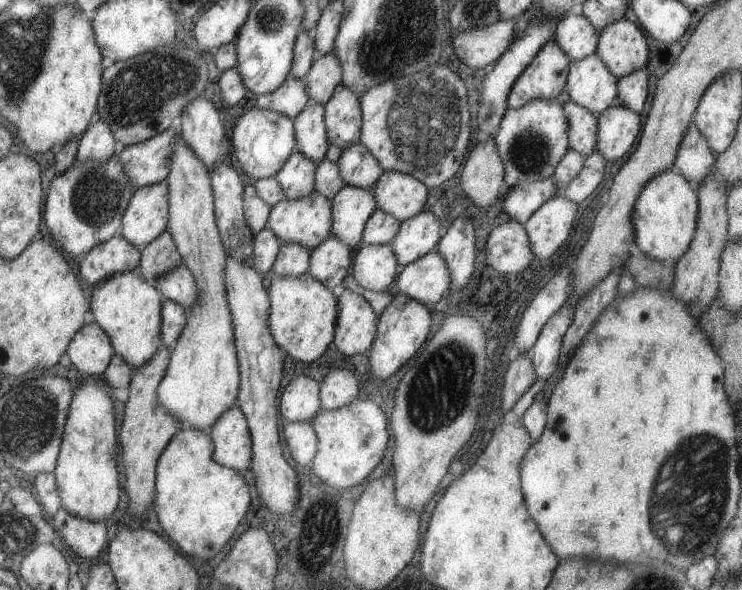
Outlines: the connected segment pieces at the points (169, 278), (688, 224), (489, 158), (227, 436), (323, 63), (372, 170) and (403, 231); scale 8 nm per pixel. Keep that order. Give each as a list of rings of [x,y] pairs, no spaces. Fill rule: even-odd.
[[[183,263],[176,270],[170,270],[162,276],[158,276],[155,288],[163,295],[164,299],[180,304],[187,311],[194,308],[194,304],[200,296],[192,272]]]
[[[674,168],[660,172],[642,188],[634,204],[632,224],[636,234],[635,244],[648,258],[665,263],[677,261],[694,240],[699,210],[698,194],[682,174]]]
[[[494,138],[476,144],[462,170],[462,189],[470,202],[488,208],[500,197],[505,182],[505,169]]]
[[[236,404],[226,410],[209,430],[214,442],[213,460],[236,472],[251,468],[253,446],[246,416]]]
[[[334,51],[315,60],[304,82],[310,101],[325,106],[342,83],[342,66]]]
[[[361,143],[348,146],[341,153],[337,166],[342,180],[348,186],[372,190],[385,172],[378,160]]]
[[[426,209],[401,222],[398,234],[390,243],[397,262],[406,267],[435,251],[443,236],[441,230],[440,220]]]

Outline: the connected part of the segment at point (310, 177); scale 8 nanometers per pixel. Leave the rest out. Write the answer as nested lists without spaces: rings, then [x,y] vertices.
[[[296,150],[275,178],[288,200],[300,200],[315,192],[316,170],[317,164]]]

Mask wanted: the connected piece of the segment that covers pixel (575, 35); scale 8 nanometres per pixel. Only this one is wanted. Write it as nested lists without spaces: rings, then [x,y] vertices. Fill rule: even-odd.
[[[566,16],[556,27],[555,42],[572,60],[578,61],[597,53],[600,32],[586,16]]]

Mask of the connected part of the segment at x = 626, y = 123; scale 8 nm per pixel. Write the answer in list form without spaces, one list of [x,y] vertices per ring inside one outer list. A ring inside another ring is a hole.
[[[617,103],[598,114],[597,151],[607,161],[621,159],[632,148],[642,120],[638,113]]]

